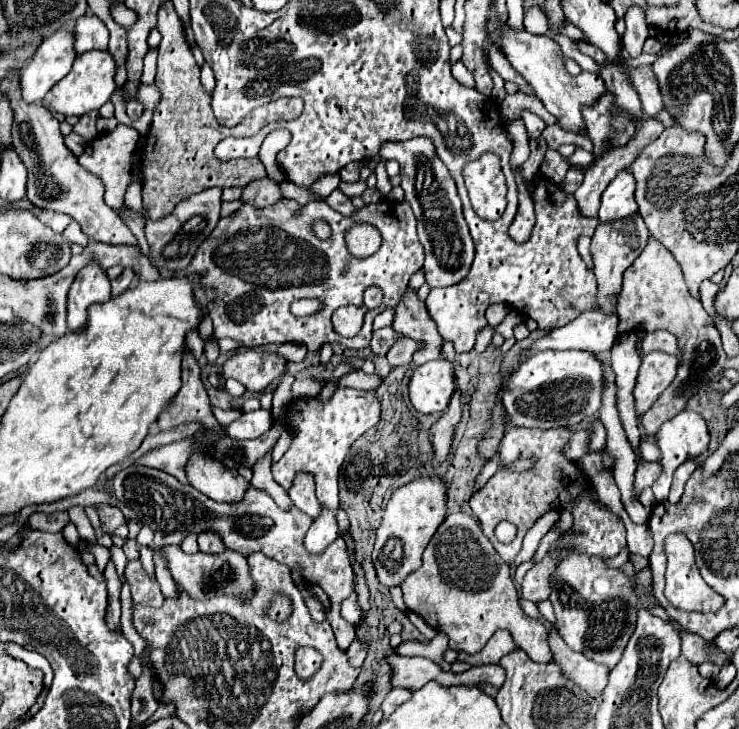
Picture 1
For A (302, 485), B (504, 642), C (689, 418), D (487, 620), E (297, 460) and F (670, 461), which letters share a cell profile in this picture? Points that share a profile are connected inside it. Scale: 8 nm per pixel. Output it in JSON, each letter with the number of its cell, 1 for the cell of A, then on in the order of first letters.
{"A":1,"B":2,"C":3,"D":4,"E":5,"F":3}

